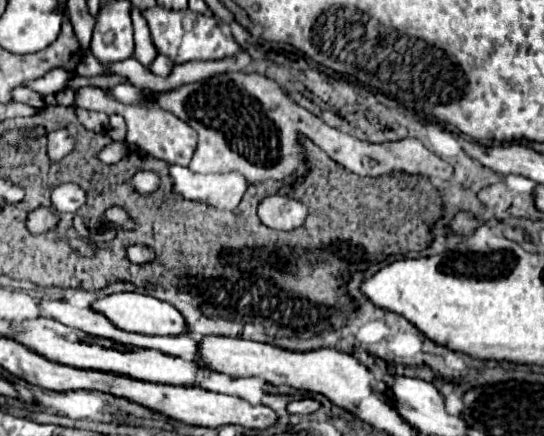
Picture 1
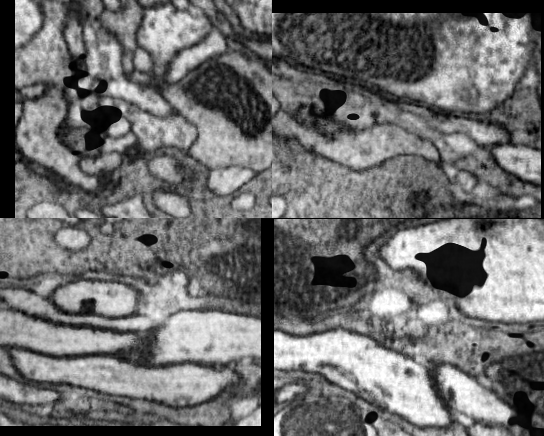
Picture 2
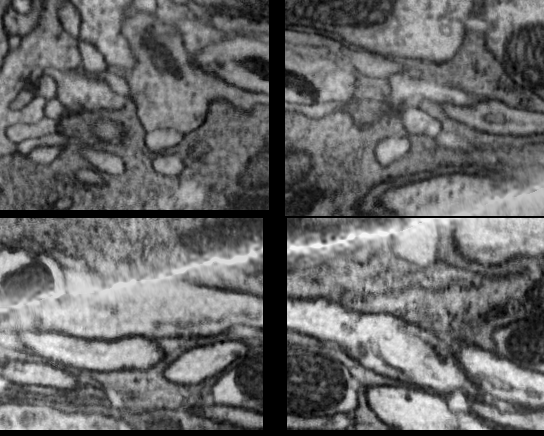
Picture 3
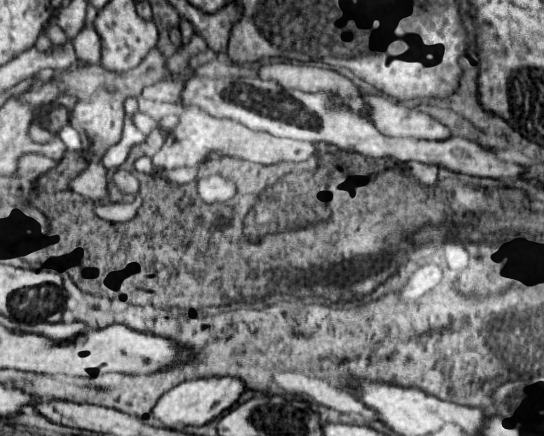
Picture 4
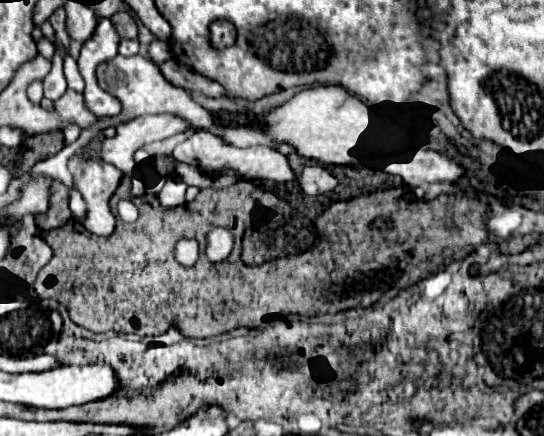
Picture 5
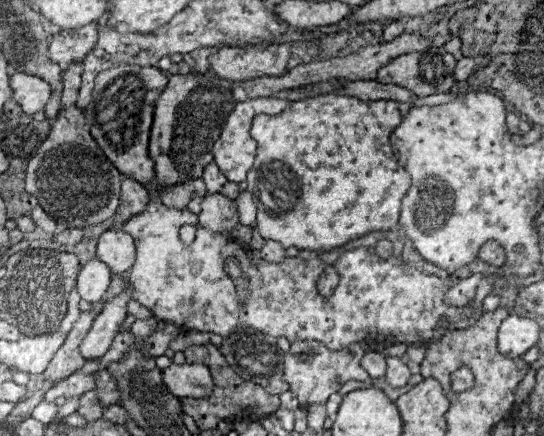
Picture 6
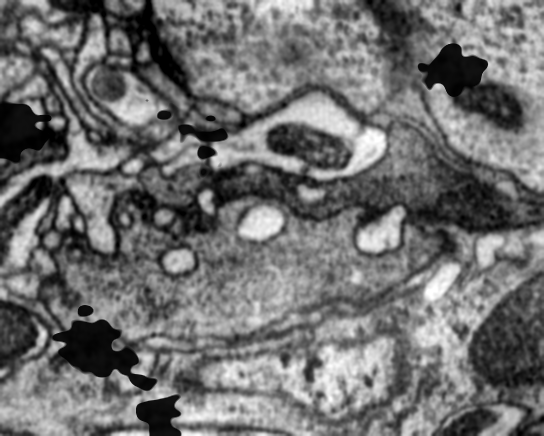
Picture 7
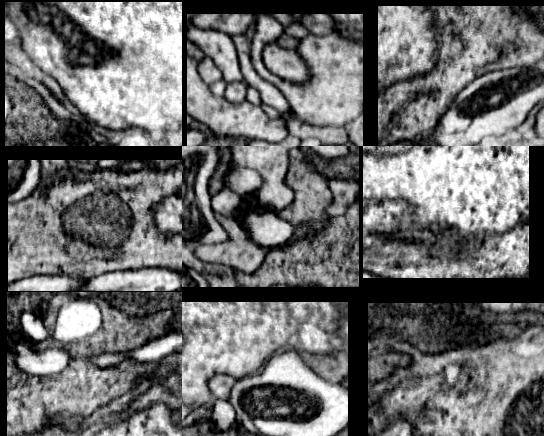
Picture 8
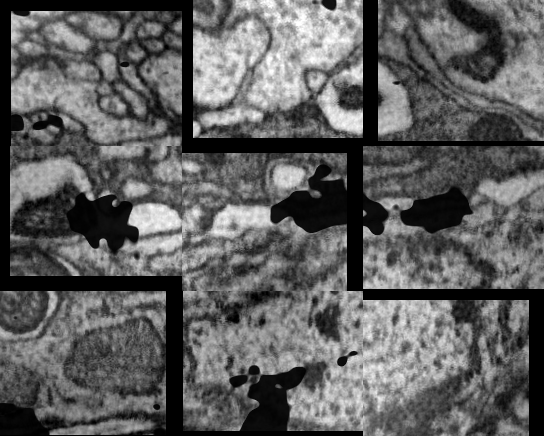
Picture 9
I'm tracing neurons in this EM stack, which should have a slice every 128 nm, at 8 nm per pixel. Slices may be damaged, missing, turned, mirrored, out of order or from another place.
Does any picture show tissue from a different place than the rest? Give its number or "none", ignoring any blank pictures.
6

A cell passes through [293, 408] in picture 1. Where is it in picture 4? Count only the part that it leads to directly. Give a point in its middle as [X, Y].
[196, 402]

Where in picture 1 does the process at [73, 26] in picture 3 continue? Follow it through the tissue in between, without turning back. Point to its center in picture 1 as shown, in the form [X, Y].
[162, 67]

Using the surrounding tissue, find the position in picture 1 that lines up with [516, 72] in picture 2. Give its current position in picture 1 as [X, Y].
[542, 105]

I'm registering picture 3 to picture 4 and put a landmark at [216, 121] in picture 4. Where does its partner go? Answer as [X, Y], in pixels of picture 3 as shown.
[193, 86]

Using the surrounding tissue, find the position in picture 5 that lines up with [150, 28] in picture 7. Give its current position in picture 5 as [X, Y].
[153, 21]

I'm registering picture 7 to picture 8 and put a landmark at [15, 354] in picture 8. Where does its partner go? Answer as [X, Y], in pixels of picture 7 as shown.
[197, 249]

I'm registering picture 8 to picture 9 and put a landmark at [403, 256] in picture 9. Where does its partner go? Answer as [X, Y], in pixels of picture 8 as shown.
[175, 401]

